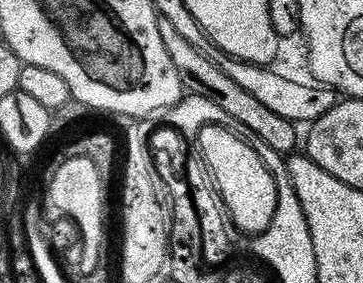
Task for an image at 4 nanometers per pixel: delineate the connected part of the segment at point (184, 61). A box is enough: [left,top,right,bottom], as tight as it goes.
[158,17,300,155]

